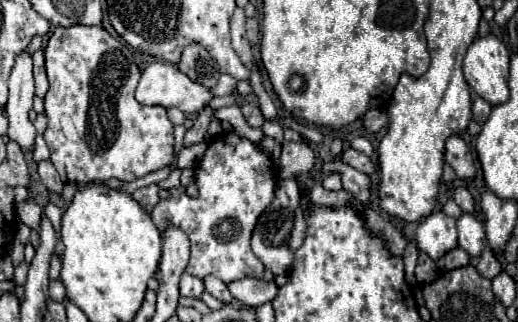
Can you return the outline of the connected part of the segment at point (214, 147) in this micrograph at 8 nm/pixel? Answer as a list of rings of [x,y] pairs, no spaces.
[[[229,131],[209,143],[195,171],[195,179],[199,187],[197,199],[191,199],[183,187],[171,189],[171,197],[161,199],[151,211],[151,219],[159,229],[163,209],[165,219],[189,235],[191,259],[187,273],[199,279],[215,275],[223,283],[243,277],[263,277],[263,263],[253,255],[249,239],[259,215],[275,197],[275,173],[271,159],[253,141]]]

